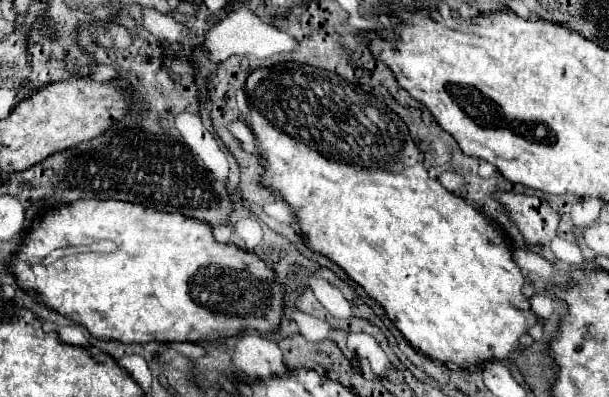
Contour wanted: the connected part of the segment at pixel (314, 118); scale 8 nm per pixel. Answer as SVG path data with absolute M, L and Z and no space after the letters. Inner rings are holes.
M283 62L269 68L253 70L245 80L245 94L249 102L249 114L251 114L249 126L263 154L261 184L269 188L275 196L281 196L281 200L291 206L307 248L323 254L325 258L335 262L339 268L343 268L347 276L353 282L357 282L369 298L373 298L377 304L383 306L387 318L395 324L395 328L407 338L407 342L417 352L439 362L451 360L453 364L463 368L463 366L479 366L481 362L487 362L491 358L509 358L519 348L519 338L531 326L539 324L539 320L533 318L529 310L529 300L521 294L521 288L525 286L525 278L519 266L511 260L511 248L507 244L507 238L501 232L497 232L491 226L491 222L481 212L471 208L463 198L447 192L439 184L439 180L429 178L423 166L423 152L417 148L417 144L409 136L407 124L387 104L383 104L373 94L367 94L357 84L347 82L345 78L341 78L339 74L331 70L323 70L309 64L299 64L299 62Z

